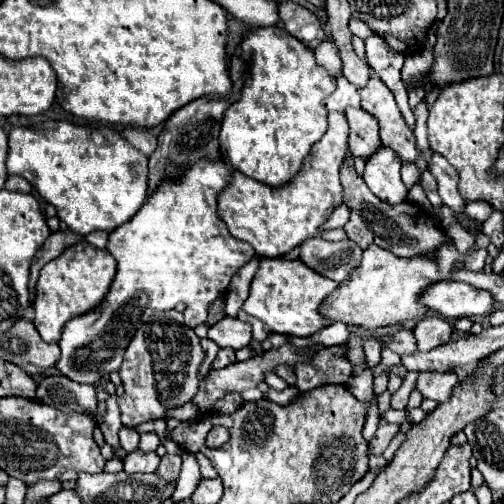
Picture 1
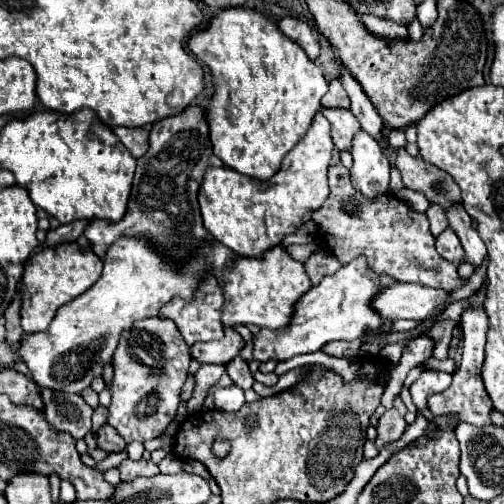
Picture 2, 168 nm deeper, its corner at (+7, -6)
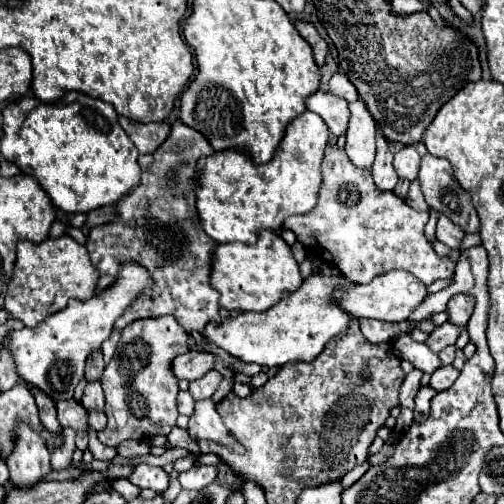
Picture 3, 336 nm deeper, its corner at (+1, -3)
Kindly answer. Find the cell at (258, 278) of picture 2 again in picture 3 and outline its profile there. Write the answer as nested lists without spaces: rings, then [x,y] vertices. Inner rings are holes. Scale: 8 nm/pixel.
[[[261,231],[257,243],[217,243],[211,255],[211,287],[221,295],[221,307],[227,311],[265,311],[275,305],[285,291],[301,287],[297,261],[291,247],[281,239],[277,231]]]

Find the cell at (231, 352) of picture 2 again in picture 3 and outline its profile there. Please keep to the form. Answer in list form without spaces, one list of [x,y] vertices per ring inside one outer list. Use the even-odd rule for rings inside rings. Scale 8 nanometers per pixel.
[[[189,351],[185,355],[179,355],[173,359],[173,375],[177,379],[185,381],[195,381],[201,379],[207,371],[211,371],[215,363],[215,357],[209,353],[199,353],[199,351]]]

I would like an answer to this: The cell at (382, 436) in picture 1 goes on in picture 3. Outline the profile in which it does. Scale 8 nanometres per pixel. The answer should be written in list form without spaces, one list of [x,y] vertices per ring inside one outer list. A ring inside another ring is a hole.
[[[413,369],[409,375],[405,375],[405,381],[401,385],[401,395],[399,395],[403,407],[413,407],[413,399],[421,387],[421,377],[423,373],[419,369]]]

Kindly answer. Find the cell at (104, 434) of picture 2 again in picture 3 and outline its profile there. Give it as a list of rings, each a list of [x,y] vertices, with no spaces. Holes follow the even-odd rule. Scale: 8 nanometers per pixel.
[[[89,409],[87,415],[89,415],[89,425],[91,425],[95,431],[101,431],[101,429],[107,425],[107,417],[105,417],[103,411],[93,411],[93,409]]]

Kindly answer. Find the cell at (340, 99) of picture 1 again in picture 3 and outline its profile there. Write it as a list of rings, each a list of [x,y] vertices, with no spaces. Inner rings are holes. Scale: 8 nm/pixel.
[[[335,73],[331,79],[329,79],[329,91],[347,99],[347,101],[357,101],[359,99],[359,93],[357,89],[353,87],[353,83],[347,79],[345,73]]]

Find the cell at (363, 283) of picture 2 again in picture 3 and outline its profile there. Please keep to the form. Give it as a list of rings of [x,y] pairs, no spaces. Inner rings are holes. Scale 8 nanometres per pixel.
[[[311,275],[303,281],[303,285],[297,291],[285,293],[281,301],[269,307],[267,311],[241,313],[221,323],[207,323],[201,335],[209,343],[241,359],[243,363],[257,363],[271,369],[297,361],[313,361],[323,351],[325,343],[331,341],[335,335],[341,335],[351,323],[351,317],[331,303],[331,293],[335,291],[337,285],[351,287],[353,283],[343,279],[343,275],[339,277]]]

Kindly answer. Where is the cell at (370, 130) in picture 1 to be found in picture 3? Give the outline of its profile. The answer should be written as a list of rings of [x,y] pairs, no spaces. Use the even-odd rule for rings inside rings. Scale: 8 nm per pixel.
[[[319,87],[313,95],[307,97],[307,111],[317,113],[325,121],[329,131],[337,137],[347,129],[347,101],[329,93],[327,89]]]

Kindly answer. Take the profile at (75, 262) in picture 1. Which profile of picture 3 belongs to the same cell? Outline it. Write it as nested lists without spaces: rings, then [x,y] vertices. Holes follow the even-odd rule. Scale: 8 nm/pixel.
[[[63,235],[59,239],[45,239],[41,243],[21,239],[17,243],[17,259],[13,267],[13,277],[7,285],[3,309],[13,319],[19,319],[25,327],[35,327],[49,315],[65,309],[69,299],[91,299],[95,283],[97,271],[89,259],[89,253],[73,237]]]

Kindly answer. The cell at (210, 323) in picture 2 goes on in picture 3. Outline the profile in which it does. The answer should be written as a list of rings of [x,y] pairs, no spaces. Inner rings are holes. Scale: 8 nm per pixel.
[[[175,121],[167,143],[149,155],[139,155],[141,181],[125,201],[117,203],[119,217],[115,223],[93,227],[87,237],[87,251],[91,263],[99,271],[95,293],[105,291],[117,279],[121,265],[137,263],[147,269],[153,279],[153,287],[145,289],[135,303],[115,321],[111,337],[101,345],[105,363],[115,353],[121,331],[135,319],[173,315],[175,321],[187,331],[203,331],[209,321],[221,321],[219,317],[219,293],[209,285],[211,253],[217,245],[201,229],[195,207],[195,165],[199,157],[211,155],[213,147],[197,131],[189,131],[183,123]]]

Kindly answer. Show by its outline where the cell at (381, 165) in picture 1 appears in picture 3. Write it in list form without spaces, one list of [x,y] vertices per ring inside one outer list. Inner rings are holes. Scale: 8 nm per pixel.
[[[361,99],[349,103],[349,111],[351,117],[345,131],[345,153],[357,167],[371,169],[375,159],[375,121]]]

